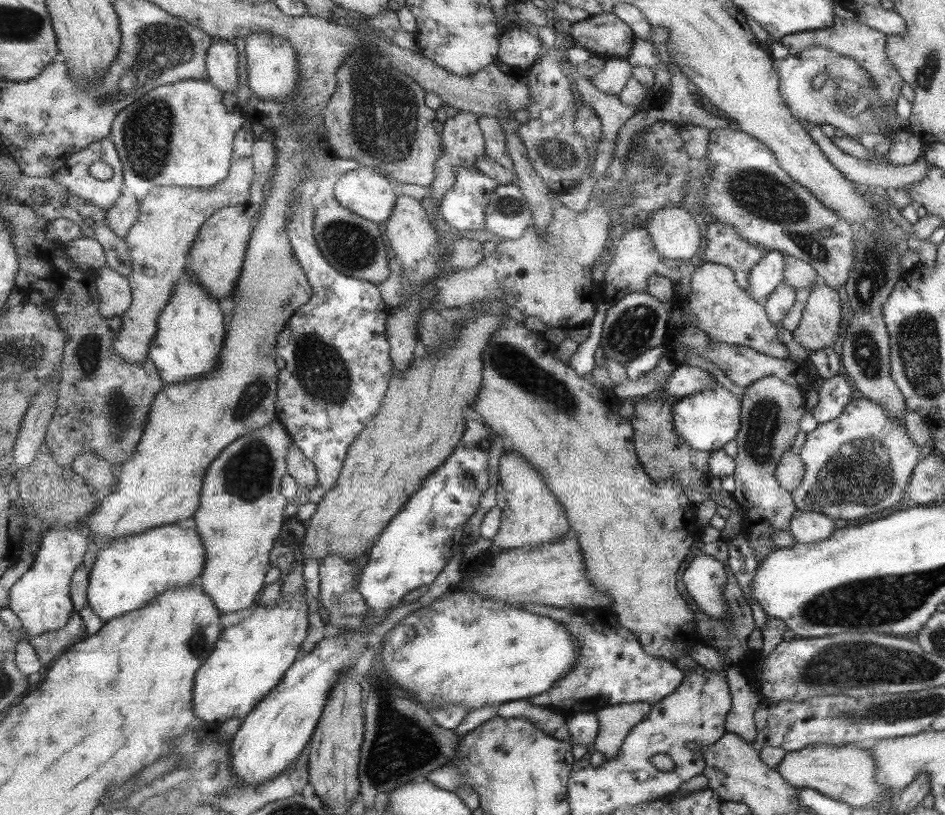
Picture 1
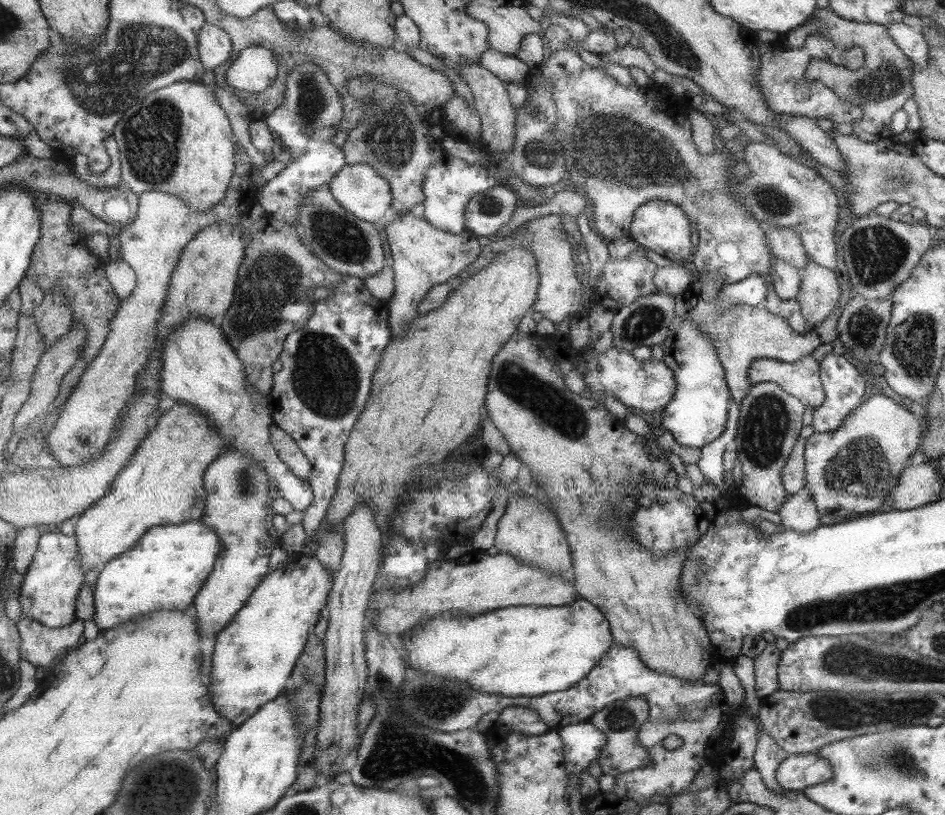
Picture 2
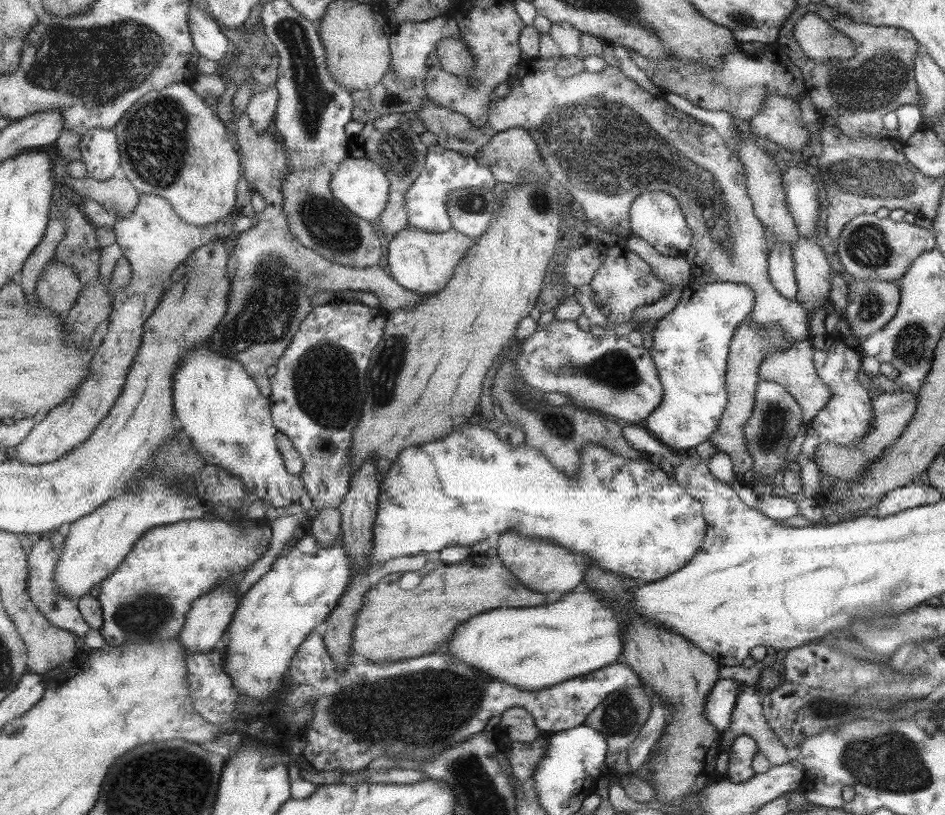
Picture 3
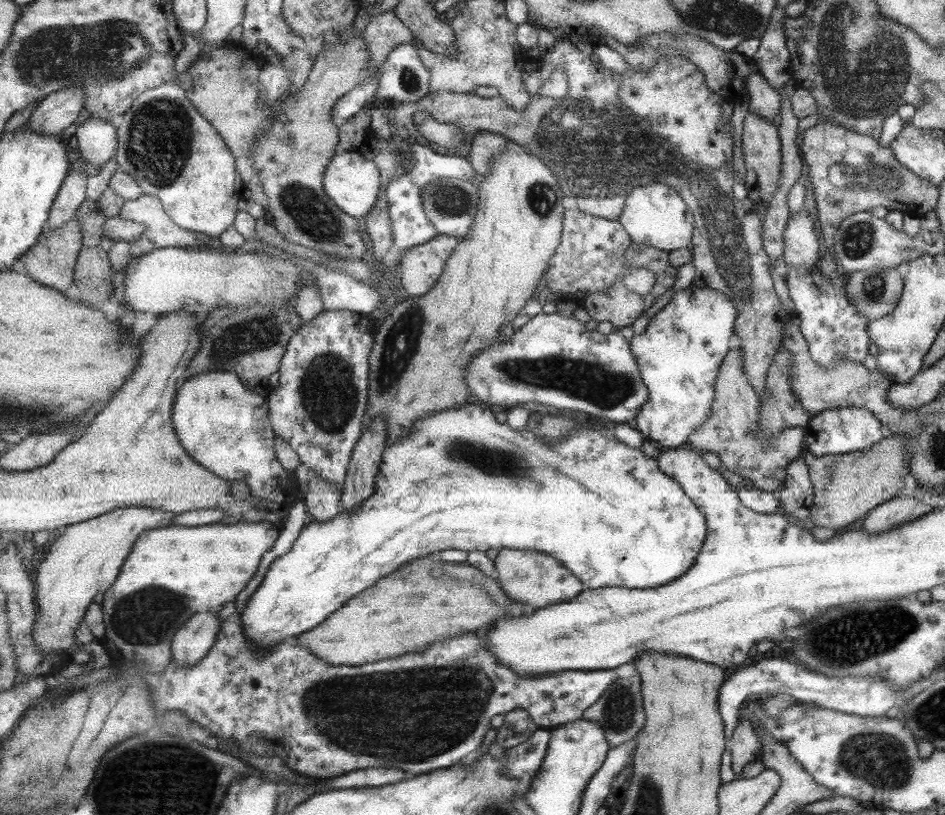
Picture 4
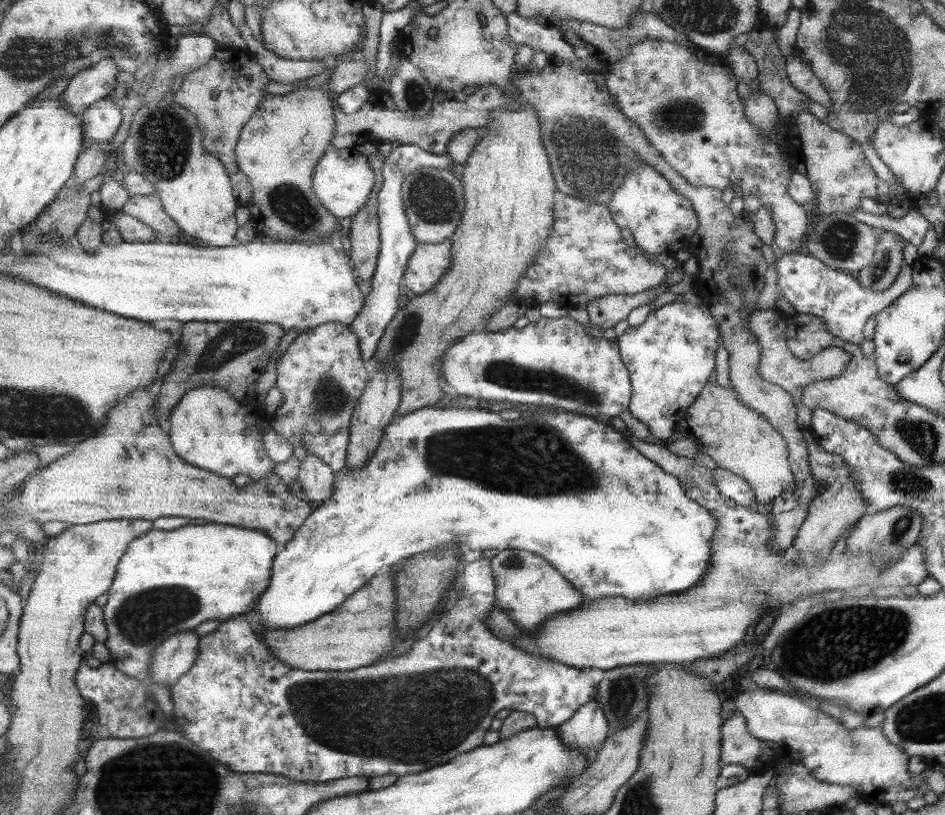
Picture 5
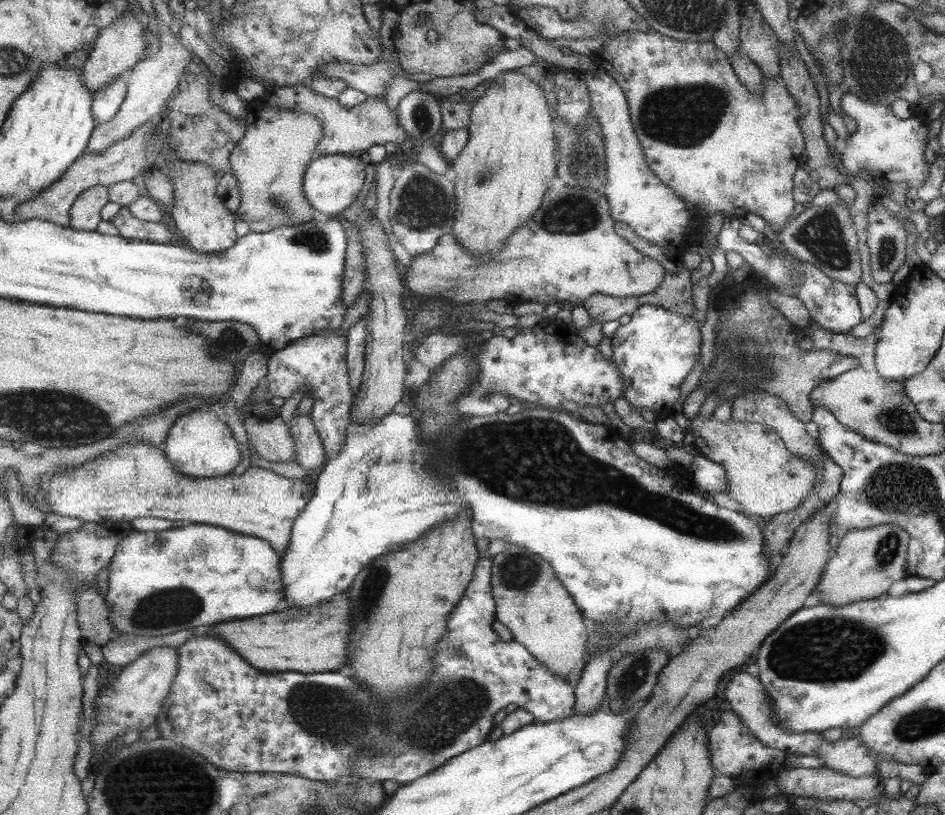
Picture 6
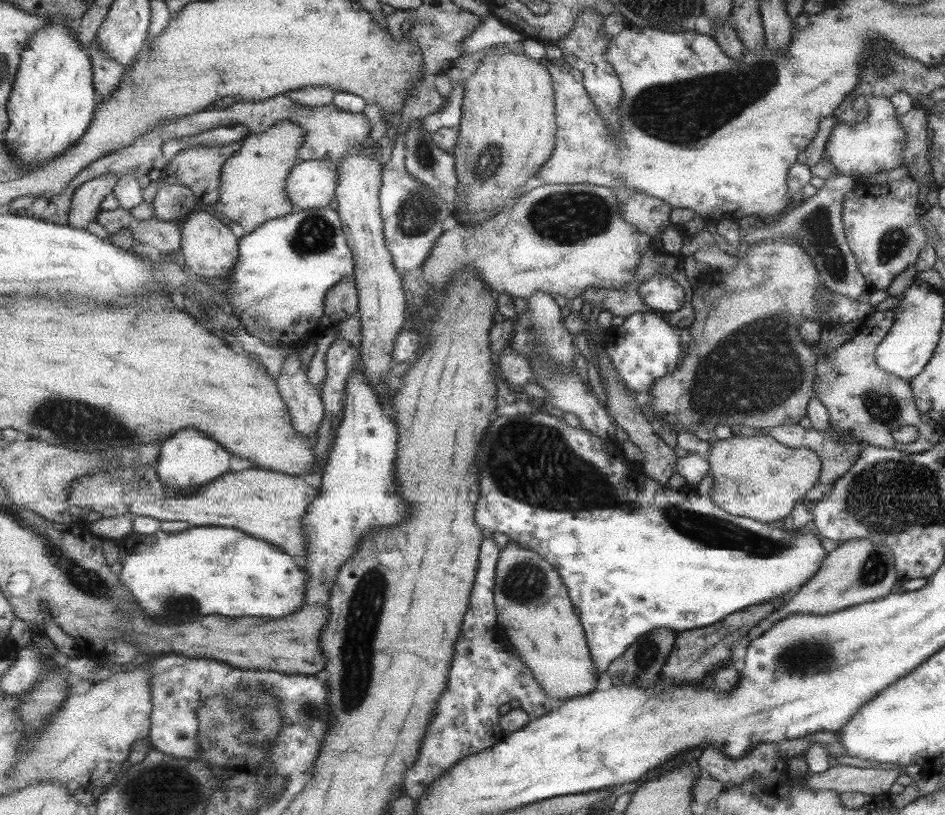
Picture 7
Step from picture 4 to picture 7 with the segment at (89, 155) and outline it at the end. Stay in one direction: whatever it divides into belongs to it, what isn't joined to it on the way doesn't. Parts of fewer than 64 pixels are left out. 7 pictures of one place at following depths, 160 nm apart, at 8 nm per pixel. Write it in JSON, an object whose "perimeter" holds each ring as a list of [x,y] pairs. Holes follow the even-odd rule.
{"perimeter":[[[99,38],[91,44],[92,64],[94,66],[94,83],[98,90],[100,101],[107,100],[114,92],[120,89],[125,76],[125,66],[115,62],[109,55],[101,51]]]}

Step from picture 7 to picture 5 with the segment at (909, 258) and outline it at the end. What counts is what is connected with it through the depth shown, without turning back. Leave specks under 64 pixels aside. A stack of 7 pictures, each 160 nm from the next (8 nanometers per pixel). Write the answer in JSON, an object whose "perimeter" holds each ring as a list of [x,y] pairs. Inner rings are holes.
{"perimeter":[[[880,229],[880,242],[876,246],[874,258],[869,266],[863,267],[854,277],[863,287],[873,292],[881,292],[892,285],[901,266],[901,248],[905,242],[894,232]]]}

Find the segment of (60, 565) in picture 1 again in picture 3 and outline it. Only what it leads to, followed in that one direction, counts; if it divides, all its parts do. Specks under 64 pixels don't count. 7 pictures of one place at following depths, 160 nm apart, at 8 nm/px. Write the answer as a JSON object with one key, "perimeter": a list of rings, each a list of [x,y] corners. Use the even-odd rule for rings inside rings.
{"perimeter":[[[51,536],[47,538],[36,538],[34,540],[34,547],[30,555],[29,561],[29,589],[28,593],[31,600],[39,607],[39,610],[57,627],[68,630],[74,635],[85,636],[89,632],[89,623],[83,618],[82,612],[78,607],[78,601],[70,599],[68,596],[61,594],[57,590],[55,584],[55,573],[57,565],[59,564],[61,552],[55,550],[55,544],[51,540]]]}

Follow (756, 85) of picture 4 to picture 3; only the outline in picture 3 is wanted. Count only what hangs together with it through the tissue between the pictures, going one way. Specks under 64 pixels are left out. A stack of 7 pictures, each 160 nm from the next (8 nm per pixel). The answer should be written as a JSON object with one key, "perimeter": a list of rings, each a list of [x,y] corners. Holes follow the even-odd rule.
{"perimeter":[[[768,92],[763,107],[749,119],[752,137],[760,142],[771,140],[789,150],[801,150],[809,142],[809,130],[799,116],[798,104],[791,98]]]}

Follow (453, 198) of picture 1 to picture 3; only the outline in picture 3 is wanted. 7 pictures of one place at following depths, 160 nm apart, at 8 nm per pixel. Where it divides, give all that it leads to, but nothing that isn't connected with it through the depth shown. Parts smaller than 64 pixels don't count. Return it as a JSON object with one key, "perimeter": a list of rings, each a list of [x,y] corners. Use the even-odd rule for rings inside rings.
{"perimeter":[[[443,145],[429,146],[426,169],[408,192],[407,210],[410,212],[410,226],[432,233],[444,233],[454,228],[449,214],[448,198],[460,188],[479,187],[491,190],[497,183],[490,168],[479,164],[475,157],[446,149]]]}

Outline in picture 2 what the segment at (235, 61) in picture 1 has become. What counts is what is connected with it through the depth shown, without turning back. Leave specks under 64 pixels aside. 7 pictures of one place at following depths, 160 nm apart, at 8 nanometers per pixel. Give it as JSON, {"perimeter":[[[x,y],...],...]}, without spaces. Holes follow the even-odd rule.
{"perimeter":[[[207,22],[199,36],[199,50],[204,67],[213,71],[231,58],[233,42],[225,30]]]}

